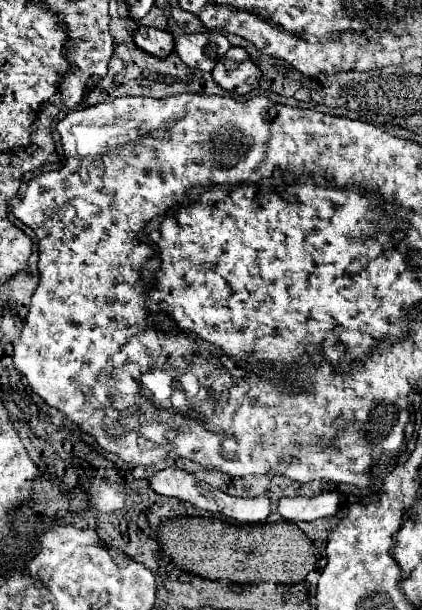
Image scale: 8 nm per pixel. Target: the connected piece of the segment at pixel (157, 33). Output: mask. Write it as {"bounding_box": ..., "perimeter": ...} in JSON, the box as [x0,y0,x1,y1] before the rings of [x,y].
{"bounding_box":[134,27,174,57],"perimeter":[[[138,27],[134,33],[134,43],[154,57],[168,57],[174,49],[174,37],[164,29],[152,27]]]}

